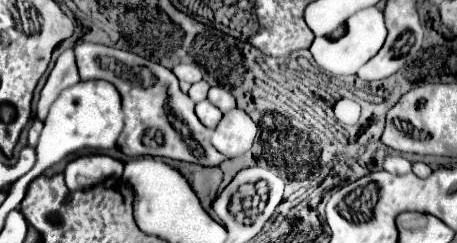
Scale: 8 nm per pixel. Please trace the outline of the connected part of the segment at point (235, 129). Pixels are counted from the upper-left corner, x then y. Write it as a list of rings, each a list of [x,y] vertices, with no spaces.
[[[234,108],[226,112],[220,124],[216,126],[212,146],[226,158],[238,158],[252,148],[256,136],[258,126],[252,122],[252,118],[246,112]]]

